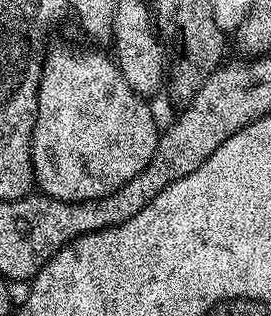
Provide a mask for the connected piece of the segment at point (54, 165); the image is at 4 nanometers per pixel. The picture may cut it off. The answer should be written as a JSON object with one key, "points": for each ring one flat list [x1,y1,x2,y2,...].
{"points":[[53,46,46,51,43,60,43,75,37,92,37,116,31,137,35,186,38,193,66,202,109,196,109,192,117,192,121,184,133,180,133,176,153,160,160,127,155,127,155,114,147,103,150,101,125,84,125,76,121,76,119,65,110,53,99,48,78,50,75,46]]}

